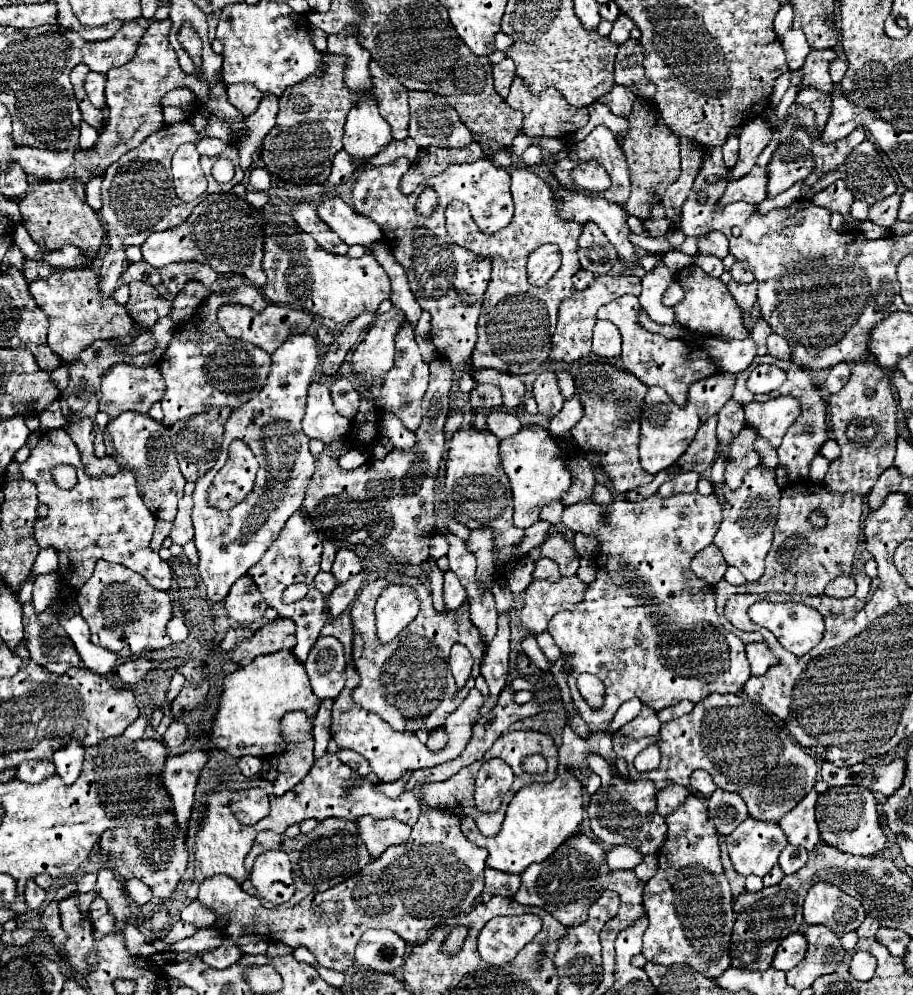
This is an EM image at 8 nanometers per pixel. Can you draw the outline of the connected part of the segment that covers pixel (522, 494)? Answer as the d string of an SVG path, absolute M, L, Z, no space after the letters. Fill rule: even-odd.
M528 424L512 438L500 440L500 460L510 478L514 496L514 526L528 528L538 522L542 508L554 500L560 500L570 488L572 474L566 464L568 456L568 450L562 448L560 442L540 424Z

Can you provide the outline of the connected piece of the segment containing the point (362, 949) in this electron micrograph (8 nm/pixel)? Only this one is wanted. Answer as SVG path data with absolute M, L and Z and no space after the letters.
M366 930L356 946L354 964L384 974L394 974L402 968L406 942L392 930Z

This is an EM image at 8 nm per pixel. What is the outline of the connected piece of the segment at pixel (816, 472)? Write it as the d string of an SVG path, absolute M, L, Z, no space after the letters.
M816 456L814 460L812 460L812 464L810 464L810 480L812 482L822 482L822 478L824 478L824 472L828 470L828 460L824 460L822 456Z

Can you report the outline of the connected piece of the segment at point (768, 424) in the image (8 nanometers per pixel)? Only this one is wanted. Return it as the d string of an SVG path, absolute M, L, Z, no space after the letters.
M778 396L762 404L750 402L744 406L746 424L754 426L758 434L774 448L780 446L786 428L794 424L800 412L802 412L802 404L798 398L792 396Z

